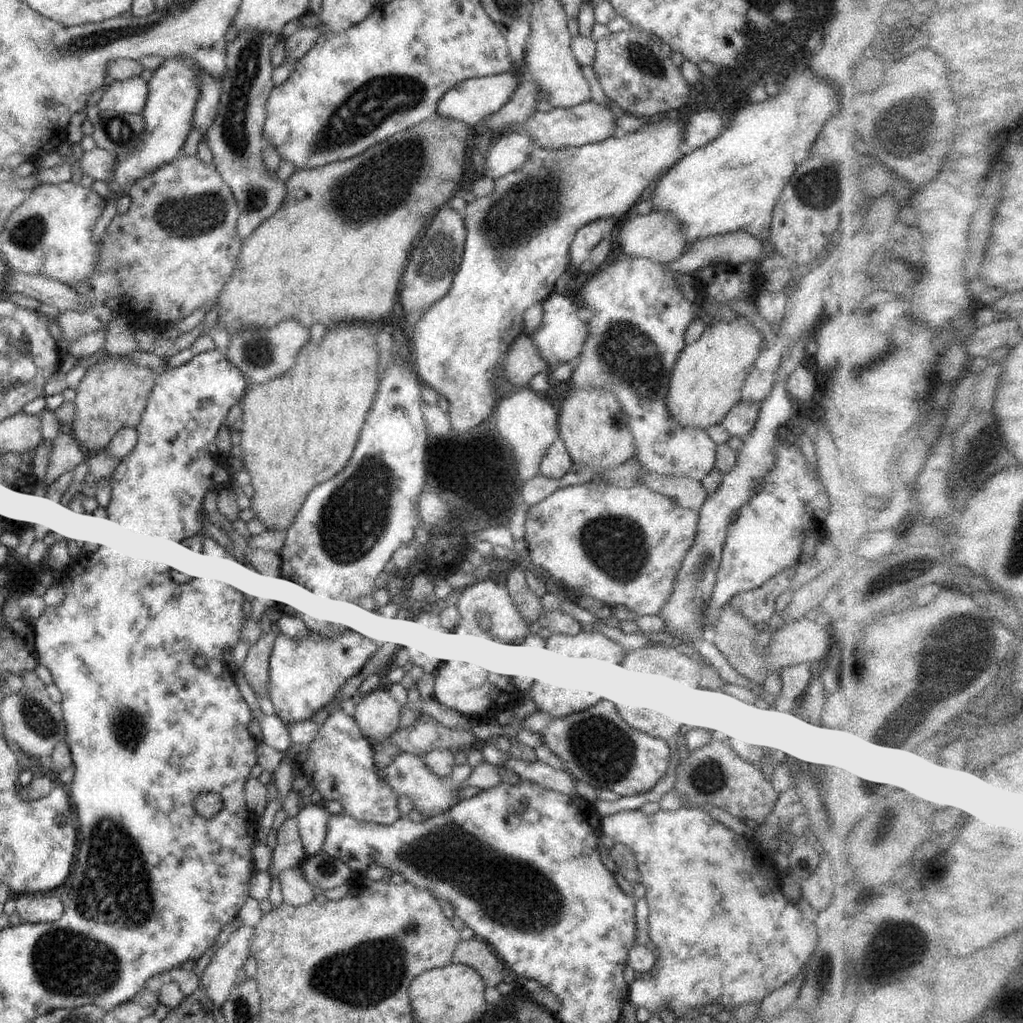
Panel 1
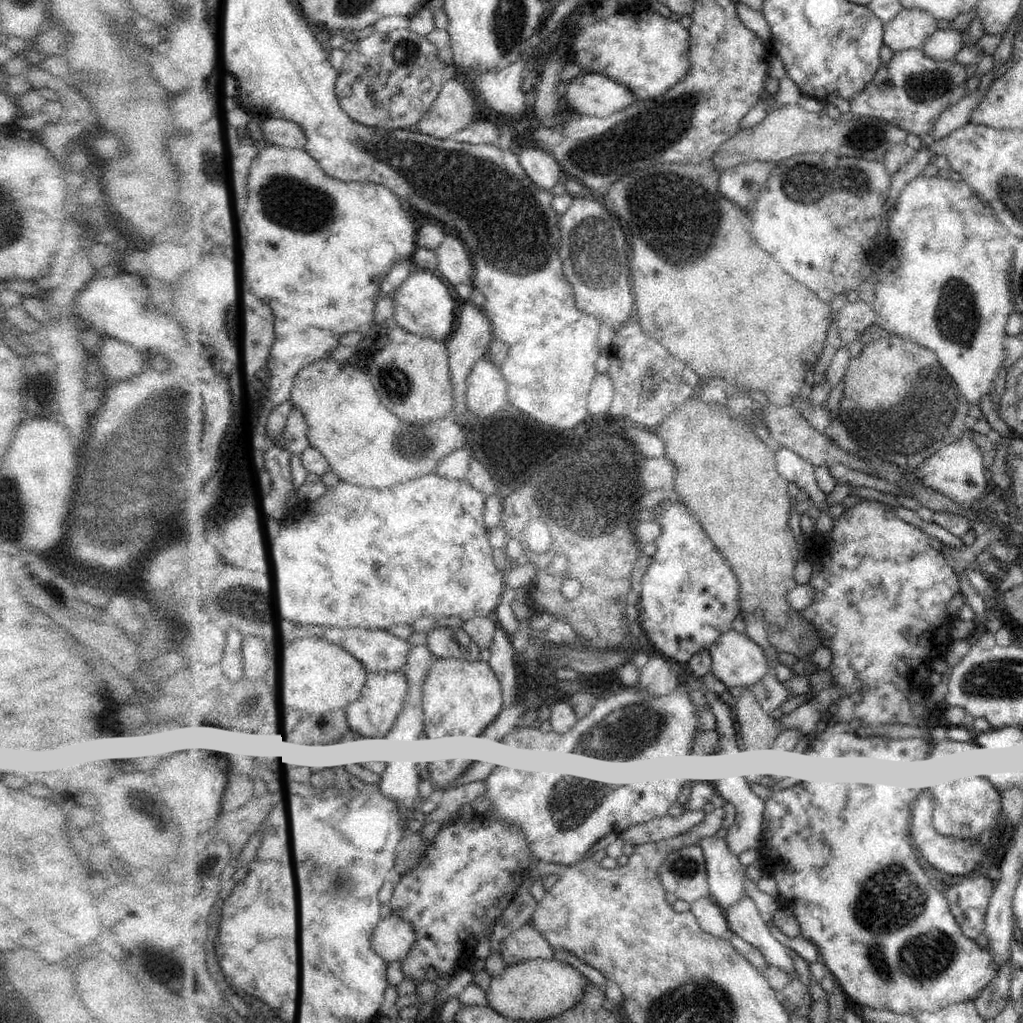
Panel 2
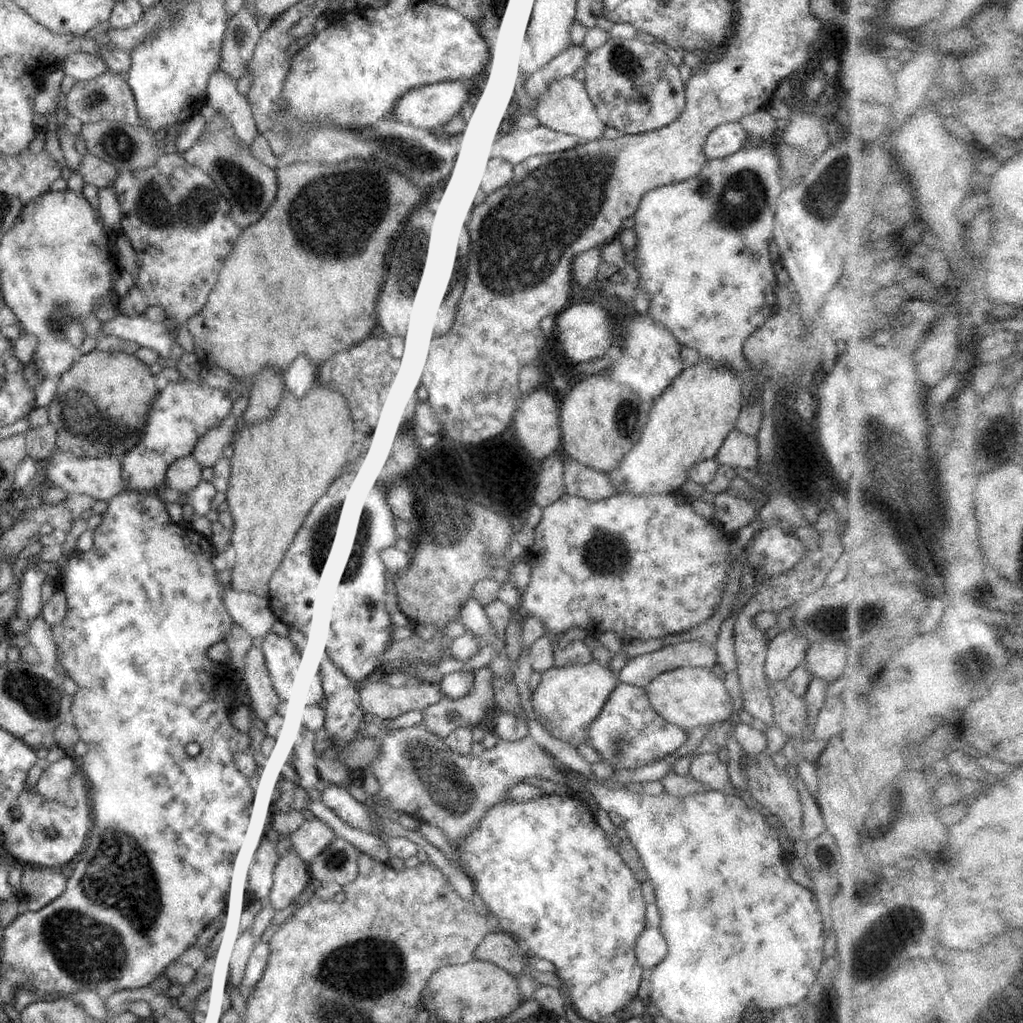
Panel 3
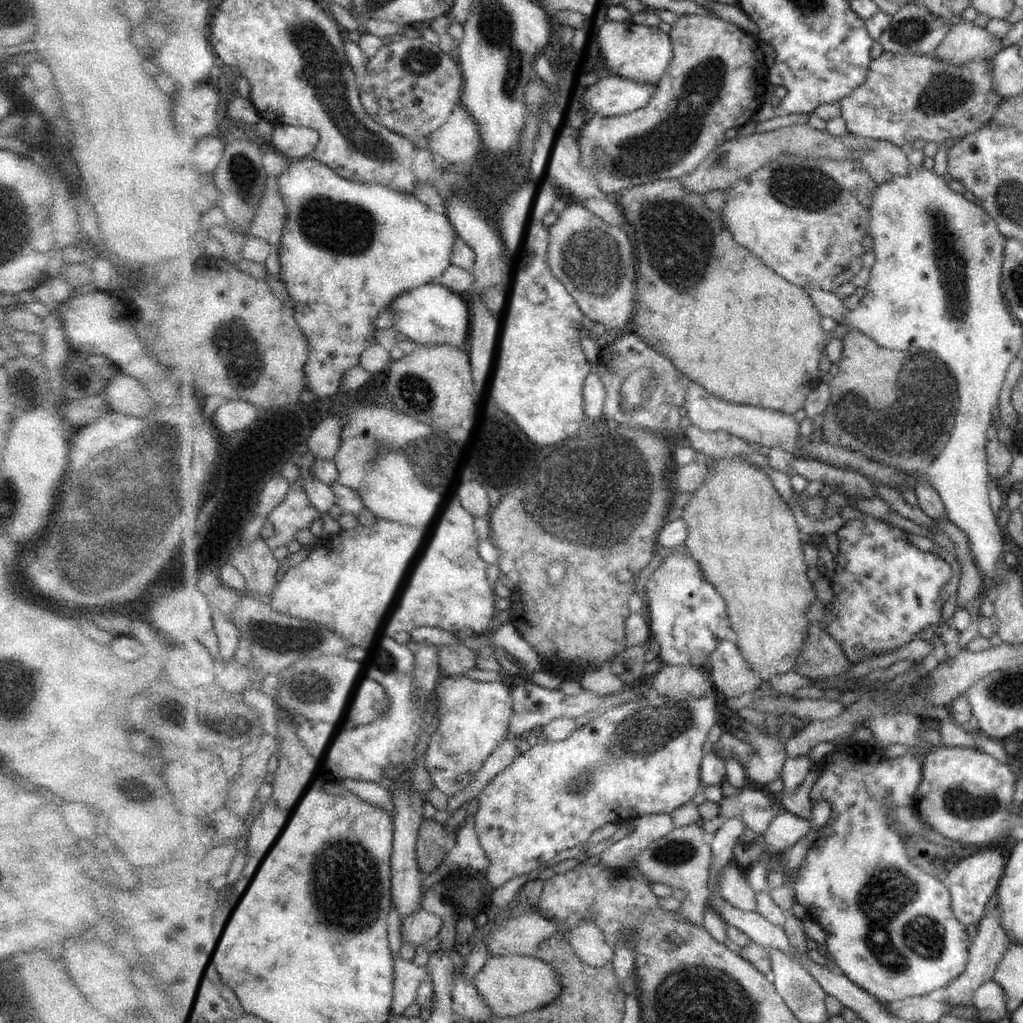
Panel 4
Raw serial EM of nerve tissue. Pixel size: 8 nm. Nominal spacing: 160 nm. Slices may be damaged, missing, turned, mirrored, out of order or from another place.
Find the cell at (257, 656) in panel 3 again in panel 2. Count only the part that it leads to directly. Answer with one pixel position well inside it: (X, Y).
(758, 729)

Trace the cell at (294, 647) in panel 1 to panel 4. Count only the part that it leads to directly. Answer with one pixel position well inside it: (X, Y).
(733, 675)

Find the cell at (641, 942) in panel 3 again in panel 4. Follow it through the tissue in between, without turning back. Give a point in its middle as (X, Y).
(418, 929)

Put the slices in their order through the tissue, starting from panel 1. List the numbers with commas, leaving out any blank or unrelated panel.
1, 3, 2, 4

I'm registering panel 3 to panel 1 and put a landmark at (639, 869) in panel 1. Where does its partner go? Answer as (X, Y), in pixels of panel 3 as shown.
(657, 863)

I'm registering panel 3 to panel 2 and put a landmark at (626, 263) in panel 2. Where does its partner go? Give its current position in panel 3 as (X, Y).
(378, 273)

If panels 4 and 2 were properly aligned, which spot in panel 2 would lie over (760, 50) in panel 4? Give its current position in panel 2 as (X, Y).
(765, 37)

